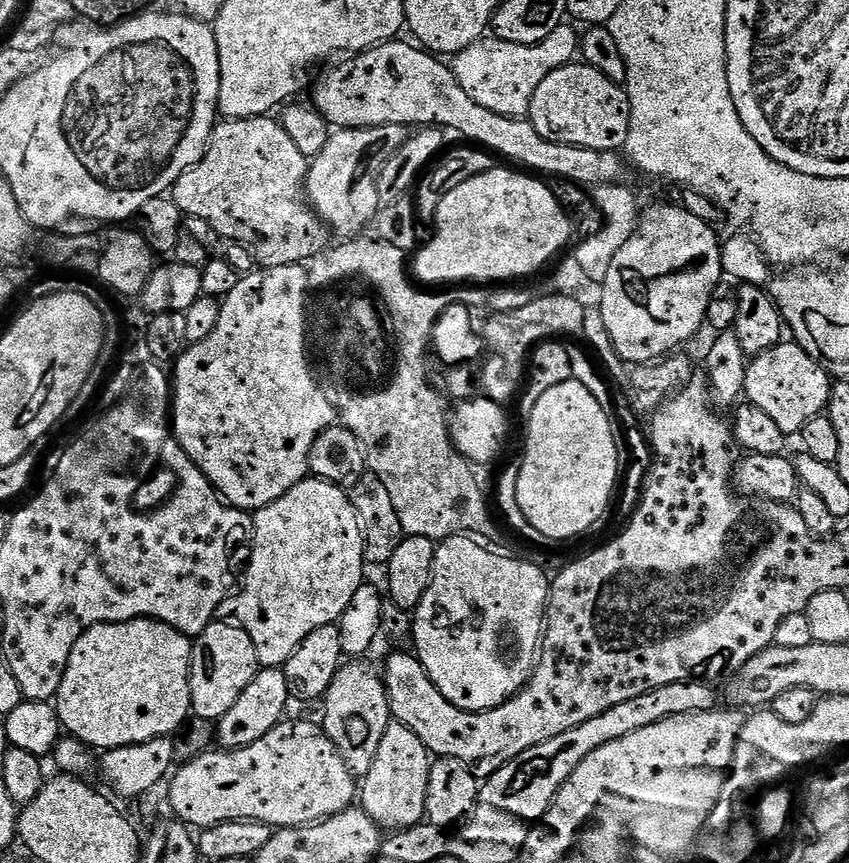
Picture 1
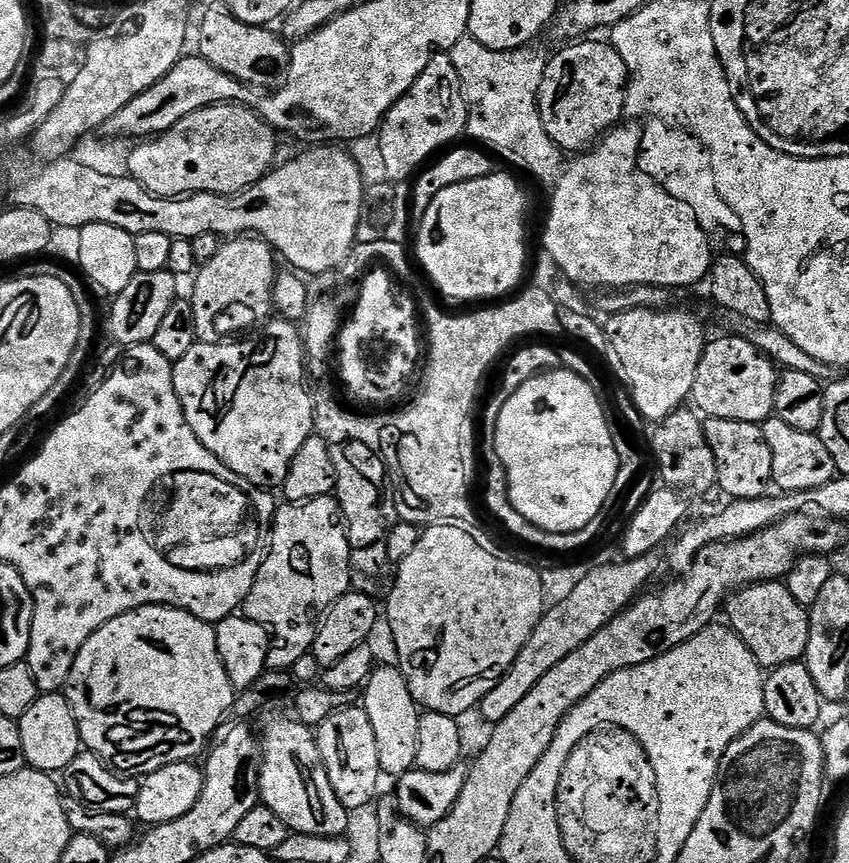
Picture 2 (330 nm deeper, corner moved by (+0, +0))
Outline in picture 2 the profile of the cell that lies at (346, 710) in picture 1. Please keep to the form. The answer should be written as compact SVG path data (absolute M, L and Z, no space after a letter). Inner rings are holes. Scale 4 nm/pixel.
M352 707L339 708L315 729L316 745L326 766L330 786L334 786L338 802L342 802L342 806L349 810L364 808L368 803L371 805L377 799L376 791L380 788L380 780L382 781L374 726L370 726L370 718L365 714L363 707Z

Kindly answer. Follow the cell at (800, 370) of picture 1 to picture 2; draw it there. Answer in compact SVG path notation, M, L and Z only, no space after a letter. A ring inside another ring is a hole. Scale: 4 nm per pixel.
M740 334L720 336L705 343L690 400L705 417L763 425L774 412L777 379L777 365L750 341Z

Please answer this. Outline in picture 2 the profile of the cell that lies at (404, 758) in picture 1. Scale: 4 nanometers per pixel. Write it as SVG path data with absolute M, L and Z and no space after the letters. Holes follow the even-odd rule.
M399 667L372 669L368 683L362 689L362 707L374 726L374 739L378 741L378 762L385 777L399 778L416 768L418 758L418 722L422 715L415 698L410 694L408 683Z

